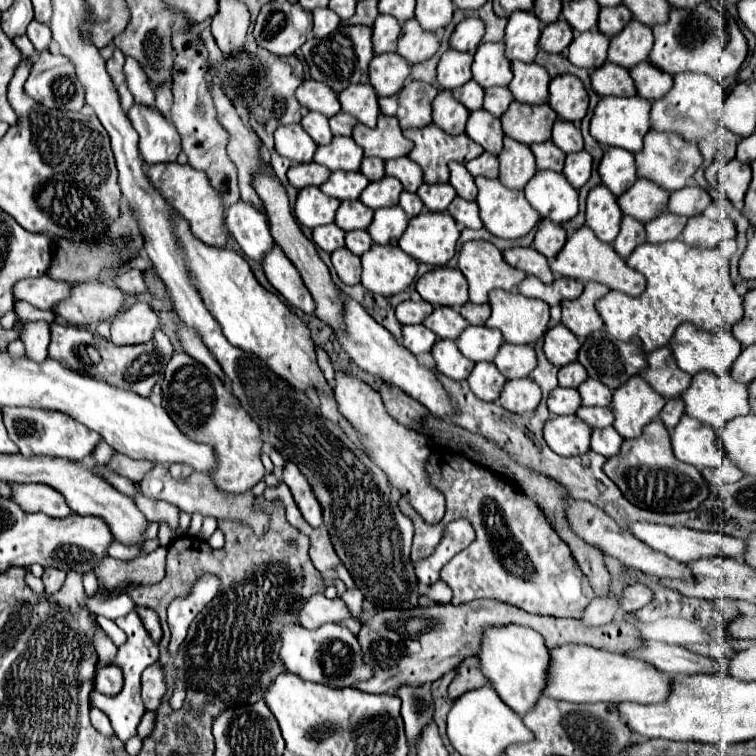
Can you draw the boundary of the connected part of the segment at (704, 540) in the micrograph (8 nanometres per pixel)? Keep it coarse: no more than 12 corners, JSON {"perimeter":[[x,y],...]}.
{"perimeter":[[646,521],[628,525],[642,543],[680,563],[744,555],[744,541]]}

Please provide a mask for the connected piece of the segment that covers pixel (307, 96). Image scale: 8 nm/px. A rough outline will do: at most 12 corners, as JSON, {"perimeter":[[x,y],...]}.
{"perimeter":[[304,81],[298,87],[302,107],[334,117],[338,95],[324,83]]}

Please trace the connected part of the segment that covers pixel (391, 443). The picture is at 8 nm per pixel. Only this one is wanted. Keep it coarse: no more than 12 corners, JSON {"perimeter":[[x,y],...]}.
{"perimeter":[[336,373],[340,413],[426,523],[444,517],[428,437],[388,415],[380,393]]}

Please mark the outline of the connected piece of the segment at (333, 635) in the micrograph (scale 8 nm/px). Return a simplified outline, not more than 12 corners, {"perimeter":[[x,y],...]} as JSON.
{"perimeter":[[340,623],[284,625],[280,661],[300,679],[350,687],[370,679]]}

